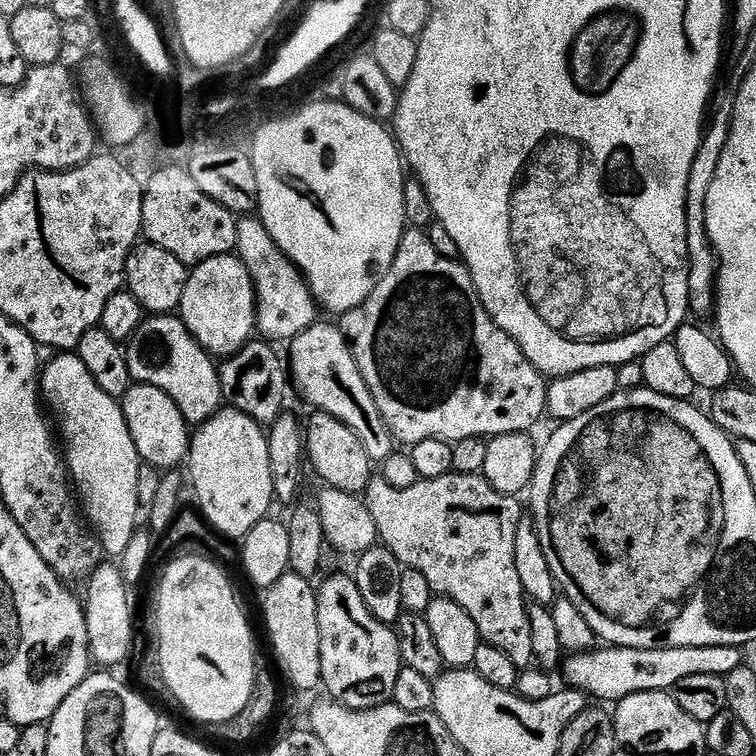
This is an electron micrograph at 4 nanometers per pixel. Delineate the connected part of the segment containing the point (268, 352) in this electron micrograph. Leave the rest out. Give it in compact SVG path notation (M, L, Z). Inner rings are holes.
M253 339L246 346L242 346L242 350L227 357L218 368L225 401L242 414L254 418L254 422L261 426L271 426L280 417L286 408L284 399L288 396L288 388L290 392L289 369L272 348L275 347L263 339Z

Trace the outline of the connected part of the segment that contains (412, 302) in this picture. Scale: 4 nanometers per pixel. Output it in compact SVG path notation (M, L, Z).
M409 227L404 233L402 242L398 246L398 254L390 266L390 270L380 279L378 286L354 310L343 313L342 331L344 337L352 345L352 353L358 362L358 370L362 370L362 378L366 378L366 386L370 386L370 394L374 394L374 402L378 402L378 410L391 430L393 437L406 444L413 446L427 439L440 439L449 442L457 442L462 439L491 438L502 434L514 434L515 432L528 432L539 422L545 419L548 407L548 384L546 377L538 371L522 354L522 350L500 327L490 318L490 314L482 306L478 290L472 281L472 275L468 273L467 266L460 260L442 258L438 251L434 250L427 231L422 228Z

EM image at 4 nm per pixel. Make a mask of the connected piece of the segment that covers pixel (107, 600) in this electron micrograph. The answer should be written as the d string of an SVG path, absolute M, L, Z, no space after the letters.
M105 562L86 581L88 597L83 597L86 634L88 635L88 655L93 665L104 670L116 667L132 652L132 639L136 636L136 624L132 621L132 600L128 597L130 585L124 581L115 563Z

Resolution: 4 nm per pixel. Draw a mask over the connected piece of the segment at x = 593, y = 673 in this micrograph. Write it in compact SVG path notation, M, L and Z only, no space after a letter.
M600 646L591 652L569 655L562 664L565 680L563 683L583 692L593 701L619 702L630 694L669 691L678 682L682 682L682 678L690 678L694 674L729 676L734 669L741 667L740 655L741 649L730 646L682 646L658 650Z

